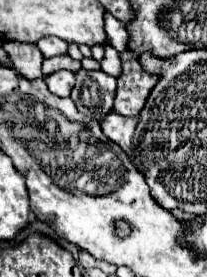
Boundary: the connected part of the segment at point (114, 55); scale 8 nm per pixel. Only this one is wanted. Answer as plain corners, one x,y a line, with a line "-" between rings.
105,46
105,58
101,62
101,70
105,74
113,74
117,78
121,74
121,62
119,62
119,52
113,46

